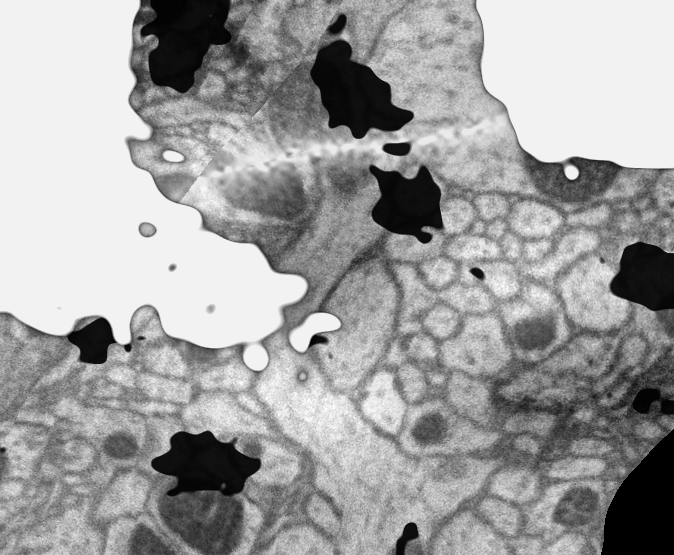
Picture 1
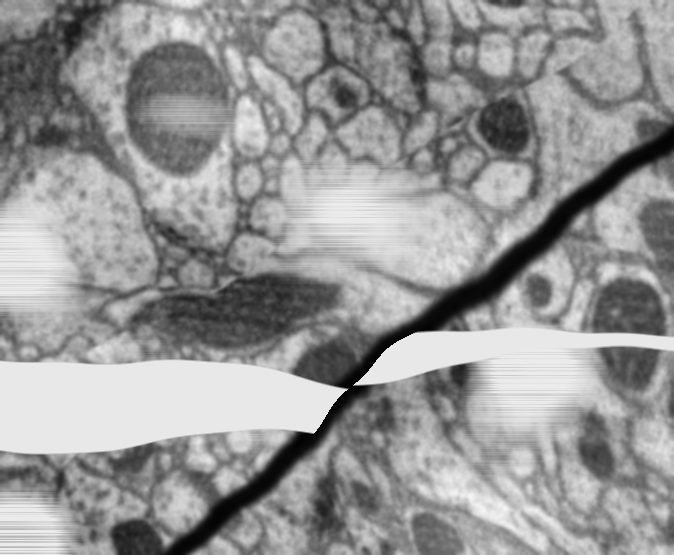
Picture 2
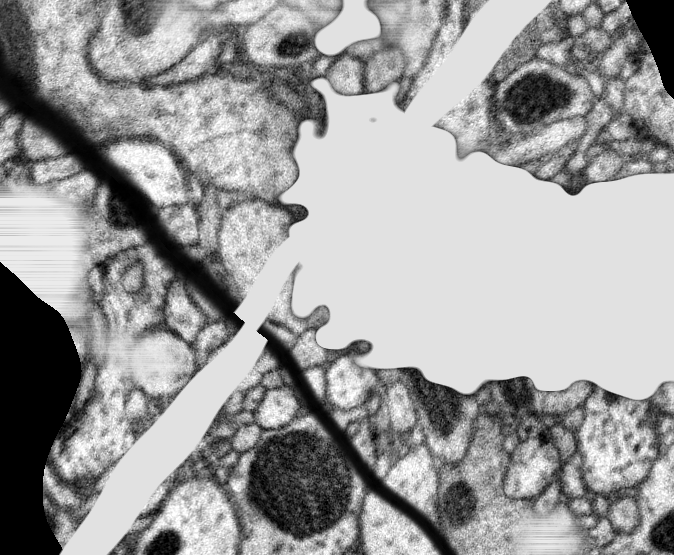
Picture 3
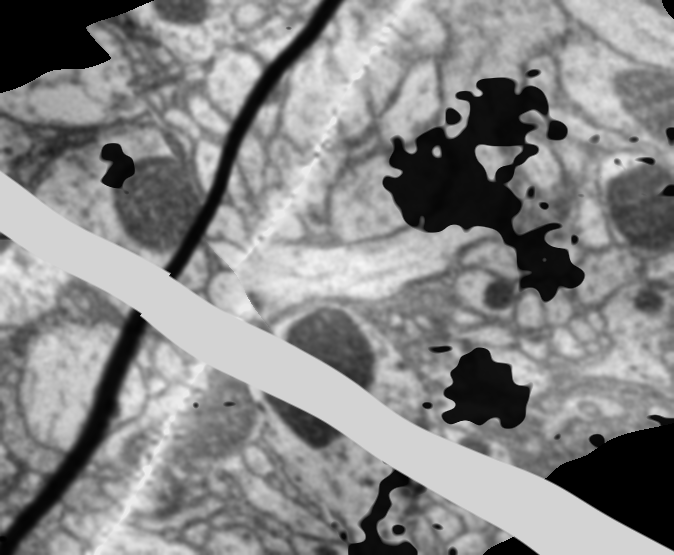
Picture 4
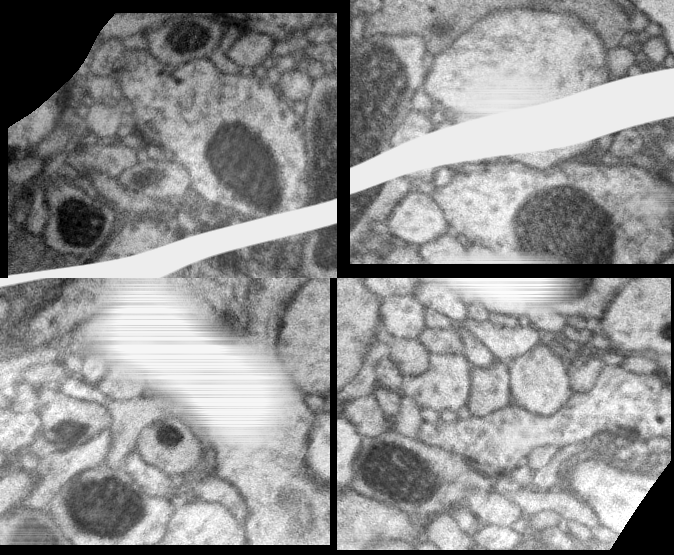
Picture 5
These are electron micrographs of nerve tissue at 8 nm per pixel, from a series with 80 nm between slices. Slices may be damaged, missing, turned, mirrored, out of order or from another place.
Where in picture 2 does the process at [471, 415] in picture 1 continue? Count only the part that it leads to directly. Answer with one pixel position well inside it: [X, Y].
[418, 138]

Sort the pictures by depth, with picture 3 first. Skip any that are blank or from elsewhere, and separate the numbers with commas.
3, 5, 2, 1, 4

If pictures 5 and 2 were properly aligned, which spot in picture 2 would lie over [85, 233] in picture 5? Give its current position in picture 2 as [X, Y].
[438, 529]

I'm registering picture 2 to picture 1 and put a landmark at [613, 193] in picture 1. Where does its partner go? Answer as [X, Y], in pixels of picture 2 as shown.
[203, 44]

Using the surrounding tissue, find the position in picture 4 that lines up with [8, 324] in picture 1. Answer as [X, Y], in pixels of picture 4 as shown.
[569, 438]

